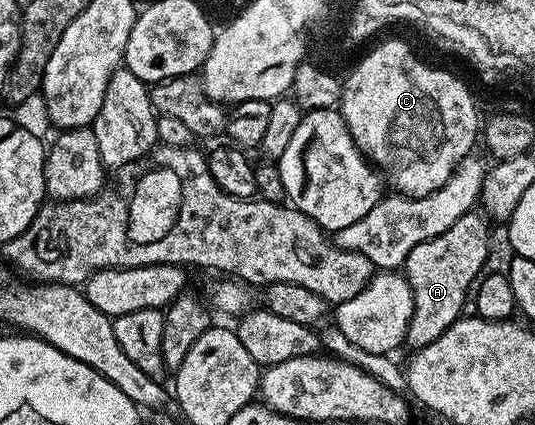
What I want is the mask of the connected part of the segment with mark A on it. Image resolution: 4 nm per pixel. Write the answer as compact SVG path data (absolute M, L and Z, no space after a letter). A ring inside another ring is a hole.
M472 210L457 218L445 234L437 234L437 238L429 238L409 250L409 258L401 268L413 294L412 320L405 339L408 345L412 344L412 349L429 346L429 342L441 338L441 334L445 334L445 330L464 315L463 303L469 300L467 287L471 283L472 287L480 279L489 254L492 229L487 228L487 224L486 215Z

